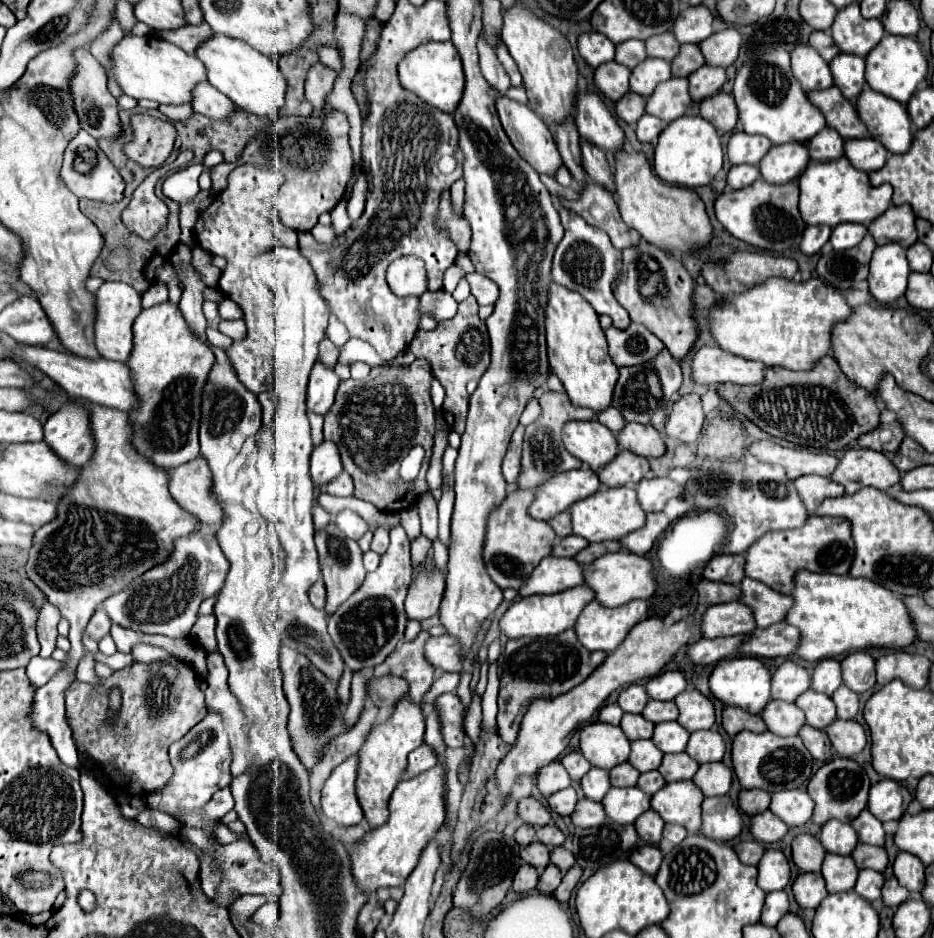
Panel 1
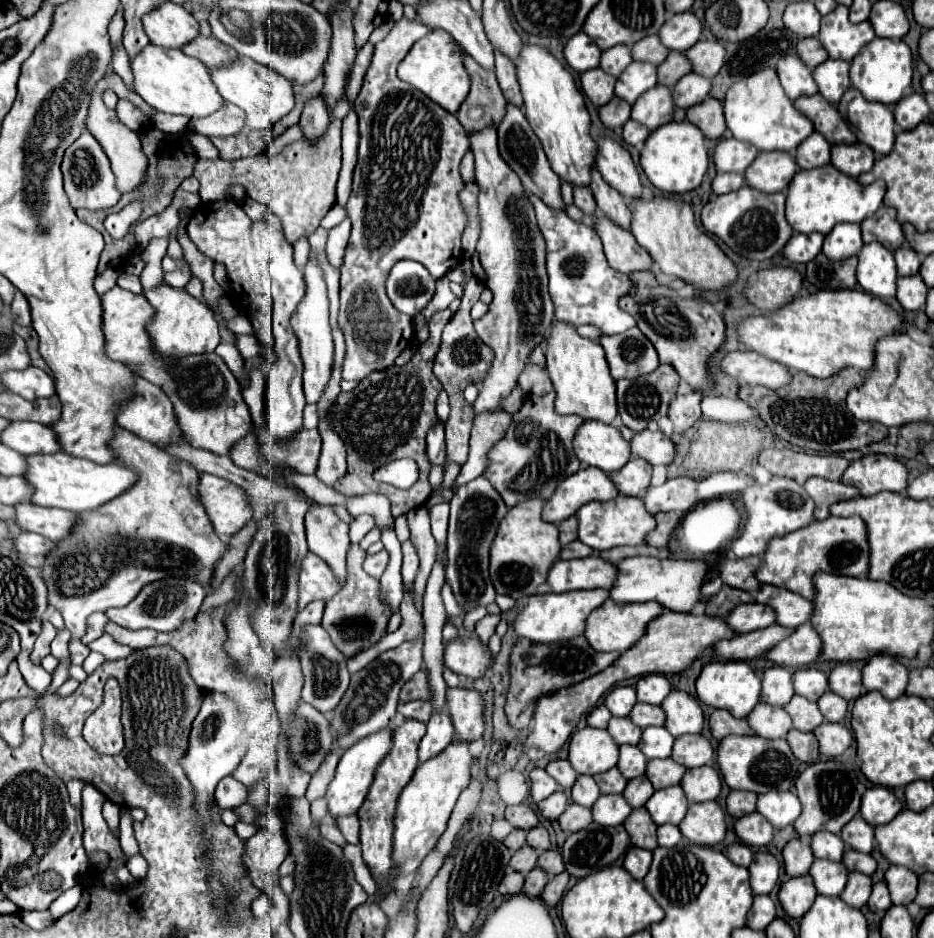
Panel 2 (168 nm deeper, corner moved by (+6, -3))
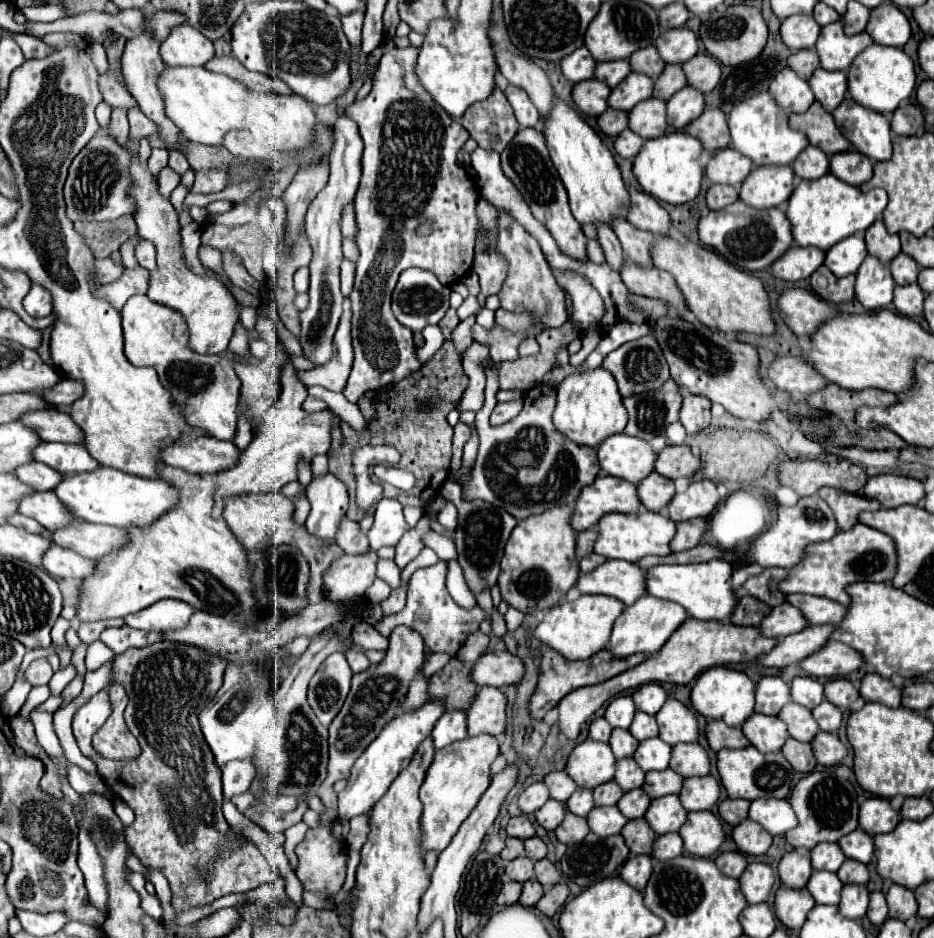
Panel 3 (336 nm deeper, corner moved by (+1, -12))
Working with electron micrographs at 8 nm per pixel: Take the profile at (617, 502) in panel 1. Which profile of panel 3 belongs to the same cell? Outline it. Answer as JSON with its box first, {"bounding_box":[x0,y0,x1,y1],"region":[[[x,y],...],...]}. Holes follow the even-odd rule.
{"bounding_box":[594,510,676,562],"region":[[[640,510],[636,514],[618,514],[610,512],[602,516],[598,522],[598,538],[594,542],[594,552],[604,558],[620,558],[628,562],[636,562],[644,556],[666,556],[670,554],[670,540],[674,538],[676,524],[662,512]]]}

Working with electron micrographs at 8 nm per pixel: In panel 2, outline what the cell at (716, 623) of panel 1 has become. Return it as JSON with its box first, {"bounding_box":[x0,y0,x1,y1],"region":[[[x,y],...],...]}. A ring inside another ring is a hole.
{"bounding_box":[727,603,773,633],"region":[[[761,603],[739,605],[729,613],[727,623],[735,629],[735,633],[757,631],[757,629],[773,625],[773,609],[765,607]]]}

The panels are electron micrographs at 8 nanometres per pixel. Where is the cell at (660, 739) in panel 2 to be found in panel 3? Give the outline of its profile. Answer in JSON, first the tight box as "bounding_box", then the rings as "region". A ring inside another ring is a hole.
{"bounding_box":[634,738,672,772],"region":[[[648,738],[648,740],[640,742],[638,750],[634,752],[634,760],[638,762],[638,766],[644,772],[664,770],[664,768],[668,768],[670,754],[672,754],[672,746],[668,746],[660,738]]]}

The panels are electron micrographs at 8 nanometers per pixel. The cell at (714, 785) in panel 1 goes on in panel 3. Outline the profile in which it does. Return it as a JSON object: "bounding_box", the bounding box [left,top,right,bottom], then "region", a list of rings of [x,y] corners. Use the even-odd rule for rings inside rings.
{"bounding_box":[680,776,720,810],"region":[[[714,776],[702,778],[686,778],[684,788],[680,792],[680,800],[684,808],[690,810],[710,810],[720,798],[720,784]]]}

